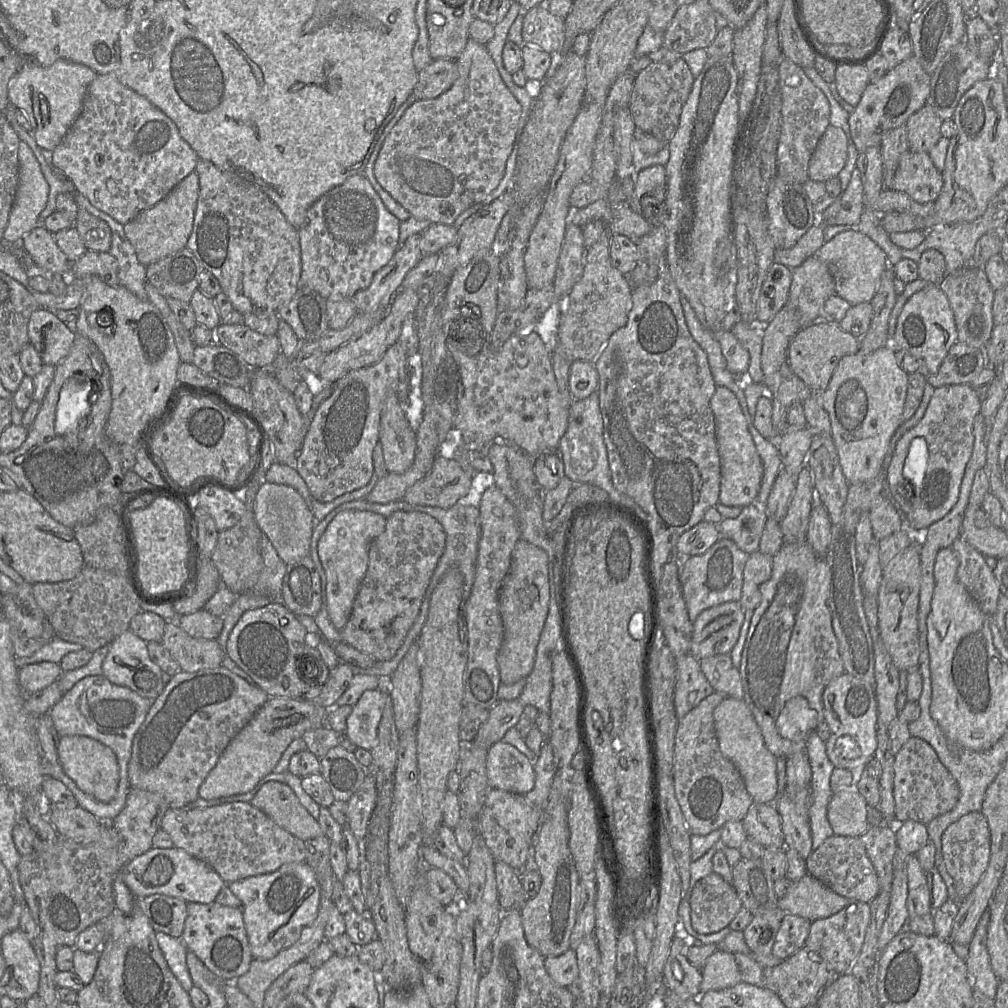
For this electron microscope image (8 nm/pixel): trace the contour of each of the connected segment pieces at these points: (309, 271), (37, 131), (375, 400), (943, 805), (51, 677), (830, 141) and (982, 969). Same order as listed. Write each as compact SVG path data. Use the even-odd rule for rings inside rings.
M355 174L350 176L342 184L327 191L311 205L307 212L307 221L305 225L298 230L301 255L300 286L311 289L326 301L347 299L352 302L352 296L355 293L366 289L371 284L374 275L389 263L395 251L398 249L398 240L401 227L400 223L401 221L388 211L379 194L375 191L369 180L363 174Z
M63 59L49 67L42 67L36 62L22 62L20 70L11 80L8 96L10 103L26 115L32 136L41 149L52 152L61 143L80 115L87 89L96 75L94 70L83 64Z
M399 339L386 350L382 358L378 360L375 364L371 366L361 367L358 369L351 370L348 373L346 373L343 377L341 377L340 379L333 382L329 386L326 386L323 389L324 398L316 408L315 414L308 425L304 444L297 455L296 465L295 465L295 470L302 477L311 495L316 500L320 502L331 502L334 499L342 495L345 495L348 492L357 490L365 486L369 482L373 474L373 451L374 451L374 447L376 446L379 440L378 438L379 424L380 424L381 412L382 412L384 401L389 394L396 393L400 382L406 378L406 374L407 374L407 343L404 339Z
M911 736L895 755L893 796L898 823L913 820L926 825L953 809L958 802L960 790L935 750L926 741Z
M39 662L20 668L18 681L23 692L28 696L55 682L62 673L59 663Z
M829 124L820 137L809 161L809 179L826 182L838 176L848 157L845 132Z
M983 913L974 932L966 960L973 991L979 991L990 999L996 998L998 979L990 964L987 948L989 913Z

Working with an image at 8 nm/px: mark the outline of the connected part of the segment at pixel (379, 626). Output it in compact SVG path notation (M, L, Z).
M399 510L386 517L384 532L369 545L367 570L349 620L340 631L343 642L376 661L387 661L396 654L419 613L427 586L444 551L445 538L442 525L427 513Z

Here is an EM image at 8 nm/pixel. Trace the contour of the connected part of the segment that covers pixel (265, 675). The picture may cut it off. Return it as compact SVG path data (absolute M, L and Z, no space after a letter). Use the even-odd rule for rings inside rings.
M272 602L242 614L229 634L226 655L270 697L300 699L321 707L330 707L348 688L354 672L351 664L339 663L329 672L322 686L308 686L304 669L301 668L307 668L308 665L301 661L303 653L300 650L307 635L305 627L292 611L282 602Z

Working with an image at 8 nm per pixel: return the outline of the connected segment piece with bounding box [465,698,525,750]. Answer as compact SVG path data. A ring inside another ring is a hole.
M517 698L509 701L496 701L490 709L487 721L480 727L471 743L465 743L465 749L490 747L495 742L501 741L506 731L516 726L525 706Z

